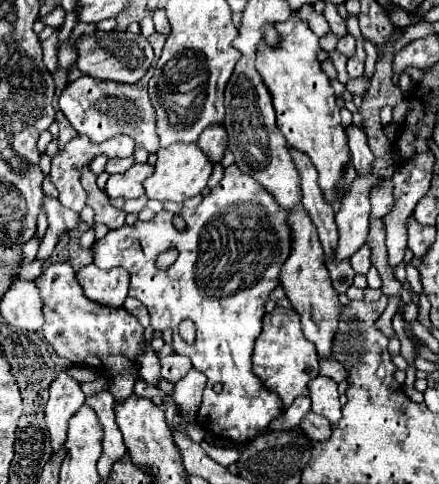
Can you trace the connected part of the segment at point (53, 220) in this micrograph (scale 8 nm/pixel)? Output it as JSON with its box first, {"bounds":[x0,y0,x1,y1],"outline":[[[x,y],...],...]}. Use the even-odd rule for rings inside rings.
{"bounds":[37,195,79,259],"outline":[[[45,195],[43,209],[47,213],[49,227],[47,227],[47,233],[39,245],[39,253],[37,253],[39,259],[47,259],[53,253],[59,237],[63,233],[69,233],[71,229],[75,229],[79,225],[79,215],[75,215],[75,211],[67,211],[67,207],[63,207],[57,197]]]}

